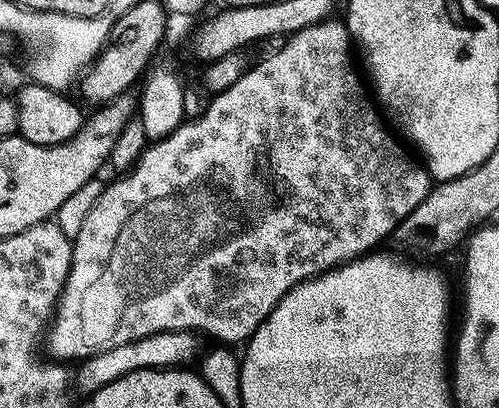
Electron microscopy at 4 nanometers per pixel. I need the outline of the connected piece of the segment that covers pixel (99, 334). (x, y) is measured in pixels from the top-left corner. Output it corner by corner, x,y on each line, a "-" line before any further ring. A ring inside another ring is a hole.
326,20
326,21
324,21
324,22
320,22
320,23
319,23
319,24
311,24
311,26
310,26
310,27
309,27
309,28
303,28
303,29
302,29
302,30
300,30
300,31
299,31
299,32
295,32
295,33
294,33
294,34
290,34
290,35
288,35
288,37
286,37
286,38
285,38
285,39
284,39
284,41
282,41
282,42
281,42
281,43
280,43
280,45
281,45
281,44
282,44
282,46
281,46
281,47
279,47
279,48
278,48
278,50
277,50
277,51
275,51
275,52
274,52
274,54
269,54
269,55
267,55
267,56
266,56
266,58
265,58
265,59
263,59
263,60
262,60
262,62
257,62
257,63
255,63
255,64
254,64
254,66
253,66
253,63
252,63
252,65
250,65
250,66
249,66
249,67
248,67
248,69
246,69
246,72
245,72
245,74
244,74
244,75
243,75
243,76
239,76
239,80
235,80
235,84
231,84
231,88
227,88
227,89
226,89
226,90
224,90
224,92
222,92
222,94
215,94
215,95
212,95
212,97
210,97
210,98
209,98
209,99
208,99
208,100
209,100
209,101
210,101
210,102
207,102
207,105
206,105
206,106
205,106
205,107
204,107
204,109
202,109
202,111
201,111
201,113
200,113
200,114
198,114
198,115
196,115
196,116
193,116
193,117
190,117
190,118
189,118
189,119
188,119
188,120
186,120
186,121
184,121
184,122
182,122
182,123
181,123
181,125
180,125
180,126
178,126
178,127
177,127
177,130
176,130
176,131
175,131
175,132
171,132
171,133
170,133
170,134
168,134
168,135
167,135
167,136
166,136
166,138
158,138
158,139
156,139
156,141
154,141
154,142
153,142
153,143
152,143
152,144
149,144
149,147
147,147
147,148
146,148
146,150
145,150
145,151
143,151
143,152
142,152
142,154
141,154
141,155
139,155
139,156
138,156
138,158
137,158
137,163
135,163
135,164
134,164
134,166
133,166
133,171
131,171
131,172
130,172
130,174
125,174
125,175
123,175
123,176
122,176
122,178
117,178
117,179
115,179
115,180
114,180
114,182
113,182
113,183
111,183
111,184
110,184
110,186
109,186
109,187
107,187
107,188
106,188
106,190
105,190
105,191
103,191
103,192
102,192
102,194
101,194
101,195
99,195
99,196
98,196
98,198
97,198
97,199
95,199
95,200
94,200
94,202
93,202
93,207
91,207
91,208
90,208
90,210
89,210
89,211
87,211
87,212
86,212
86,214
85,214
85,219
83,219
83,220
82,220
82,222
81,222
81,227
79,227
79,228
78,228
78,230
77,230
77,238
76,238
76,234
75,234
75,237
74,237
74,238
73,238
73,239
72,239
72,243
73,243
73,259
72,259
72,260
71,260
71,268
70,268
70,269
69,269
69,275
68,275
68,276
67,276
67,280
66,280
66,281
65,281
65,287
64,287
64,288
63,288
63,292
62,292
62,293
61,293
61,299
60,299
60,300
58,300
58,302
57,302
57,309
56,309
56,310
54,310
54,311
53,311
53,320
52,320
52,322
50,322
50,323
48,323
48,326
47,326
47,350
48,350
48,346
49,346
49,350
50,350
50,352
51,352
51,353
53,353
53,354
50,354
50,355
52,355
52,357
53,357
53,358
54,358
54,359
57,359
57,360
69,360
69,359
65,359
65,358
77,358
77,359
76,359
76,360
84,360
84,359
86,359
86,358
90,358
90,357
91,357
91,356
95,356
95,355
96,355
96,354
98,354
98,353
99,353
99,352
107,352
107,351
108,351
108,350
110,350
110,349
111,349
111,348
115,348
115,347
116,347
116,346
118,346
118,345
119,345
119,344
131,344
131,343
132,343
132,342
134,342
134,341
135,341
135,340
143,340
143,339
144,339
144,338
146,338
146,337
147,337
147,336
155,336
155,335
156,335
156,334
158,334
158,333
159,333
159,332
179,332
179,331
180,331
180,330
191,330
191,331
193,331
193,333
194,333
194,334
196,334
196,335
198,335
198,336
204,336
204,334
206,334
206,336
207,336
207,337
209,337
209,338
218,338
218,340
216,340
216,341
217,341
217,342
218,342
218,343
221,343
221,344
233,344
233,343
231,343
231,342
241,342
241,343
240,343
240,344
245,344
245,343
248,343
248,341
249,341
249,338
250,338
250,337
251,337
251,335
253,335
253,333
254,333
254,332
256,332
256,331
257,331
257,329
258,329
258,328
259,328
259,324
263,324
263,320
264,320
264,319
265,319
265,317
267,317
267,316
268,316
268,314
270,314
270,313
271,313
271,311
272,311
272,310
273,310
273,309
274,309
274,308
275,308
275,304
279,304
279,300
283,300
283,296
287,296
287,292
291,292
291,288
295,288
295,287
296,287
296,286
298,286
298,284
299,284
299,283
300,283
300,282
306,282
306,280
307,280
307,279
309,279
309,278
316,278
316,277
317,277
317,275
319,275
319,274
324,274
324,273
325,273
325,271
326,271
326,270
334,270
334,269
335,269
335,268
336,268
336,266
341,266
341,265
342,265
342,264
344,264
344,262
351,262
351,261
353,261
353,259
354,259
354,258
359,258
359,257
361,257
361,255
362,255
362,254
368,254
368,253
370,253
370,251
372,251
372,250
373,250
373,249
374,249
374,248
377,248
377,247
380,247
380,246
377,246
377,245
379,245
379,244
380,244
380,242
381,242
381,241
383,241
383,240
384,240
384,238
386,238
386,239
388,239
388,238
389,238
389,237
390,237
390,235
392,235
392,233
393,233
393,231
394,231
394,230
396,230
396,229
397,229
397,226
398,226
398,225
399,225
399,223
400,223
400,222
402,222
402,220
403,220
403,219
405,219
405,218
406,218
406,217
407,217
407,216
411,216
411,212
415,212
415,208
419,208
419,204
420,204
420,203
421,203
421,201
423,201
423,200
424,200
424,198
426,198
426,197
427,197
427,196
428,196
428,195
429,195
429,192
430,192
430,189
431,189
431,179
430,179
430,176
429,176
429,172
428,172
428,170
426,170
426,169
425,169
425,167
424,167
424,165
422,165
422,163
421,163
421,162
420,162
420,161
418,161
418,159
417,159
417,162
416,162
416,160
415,160
415,159
413,159
413,158
412,158
412,156
411,156
411,155
409,155
409,154
408,154
408,152
407,152
407,151
405,151
405,150
404,150
404,148
403,148
403,147
401,147
401,146
400,146
400,144
399,144
399,143
397,143
397,142
396,142
396,140
395,140
395,139
393,139
393,138
392,138
392,136
391,136
391,135
389,135
389,130
390,130
390,127
389,127
389,126
388,126
388,125
386,125
386,123
385,123
385,122
384,122
384,121
383,121
383,118
382,118
382,115
381,115
381,114
380,114
380,113
379,113
379,110
378,110
378,107
377,107
377,106
376,106
376,105
375,105
375,102
374,102
374,99
373,99
373,98
372,98
372,97
371,97
371,94
370,94
370,91
369,91
369,90
368,90
368,89
367,89
367,86
366,86
366,83
365,83
365,82
364,82
364,81
363,81
363,78
362,78
362,82
363,82
363,83
361,83
361,78
360,78
360,76
359,76
359,75
357,75
357,70
356,70
356,68
355,68
355,67
353,67
353,54
354,54
354,51
353,51
353,50
352,50
352,49
351,49
351,39
350,39
350,37
349,37
349,29
348,29
348,28
347,28
347,27
345,27
345,24
344,24
344,21
341,21
341,20

